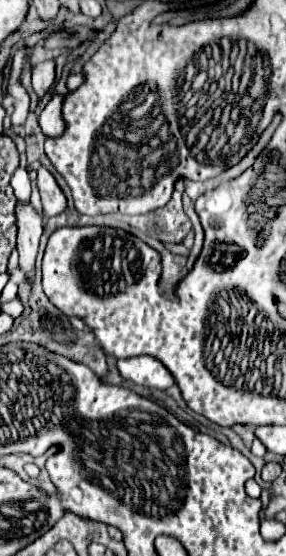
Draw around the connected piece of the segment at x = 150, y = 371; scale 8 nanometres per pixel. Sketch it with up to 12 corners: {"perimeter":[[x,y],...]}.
{"perimeter":[[154,357],[118,359],[136,385],[168,389],[172,373]]}

